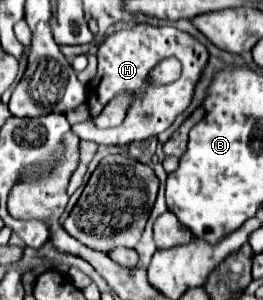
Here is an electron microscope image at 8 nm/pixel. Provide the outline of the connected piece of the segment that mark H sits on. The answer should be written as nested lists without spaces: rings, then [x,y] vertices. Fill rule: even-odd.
[[[138,23],[132,29],[122,29],[104,39],[98,47],[98,85],[94,85],[96,97],[88,97],[92,107],[92,117],[98,117],[102,109],[120,93],[132,95],[132,103],[126,111],[126,119],[120,127],[114,129],[98,129],[92,121],[72,125],[72,131],[86,141],[94,141],[98,145],[128,145],[132,141],[144,141],[148,137],[156,137],[166,131],[174,119],[188,109],[194,99],[194,89],[202,77],[204,67],[208,65],[208,49],[194,39],[190,33],[184,33],[176,27],[154,27],[148,23]],[[168,57],[176,57],[182,63],[182,75],[168,85],[154,85],[150,81],[150,71]]]

